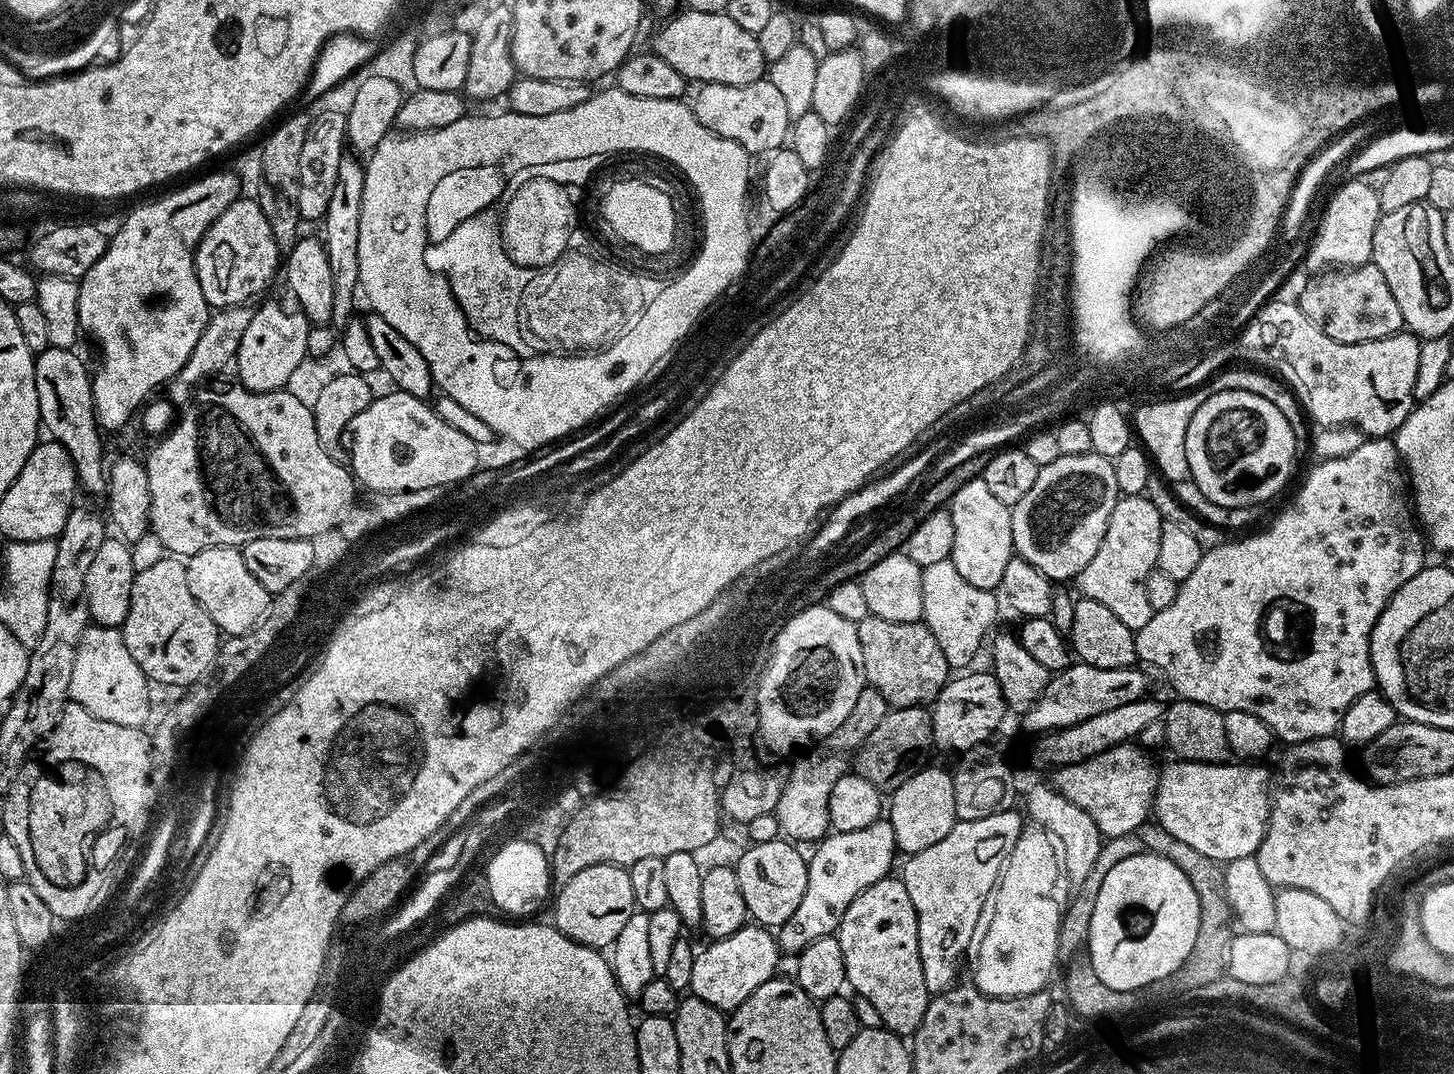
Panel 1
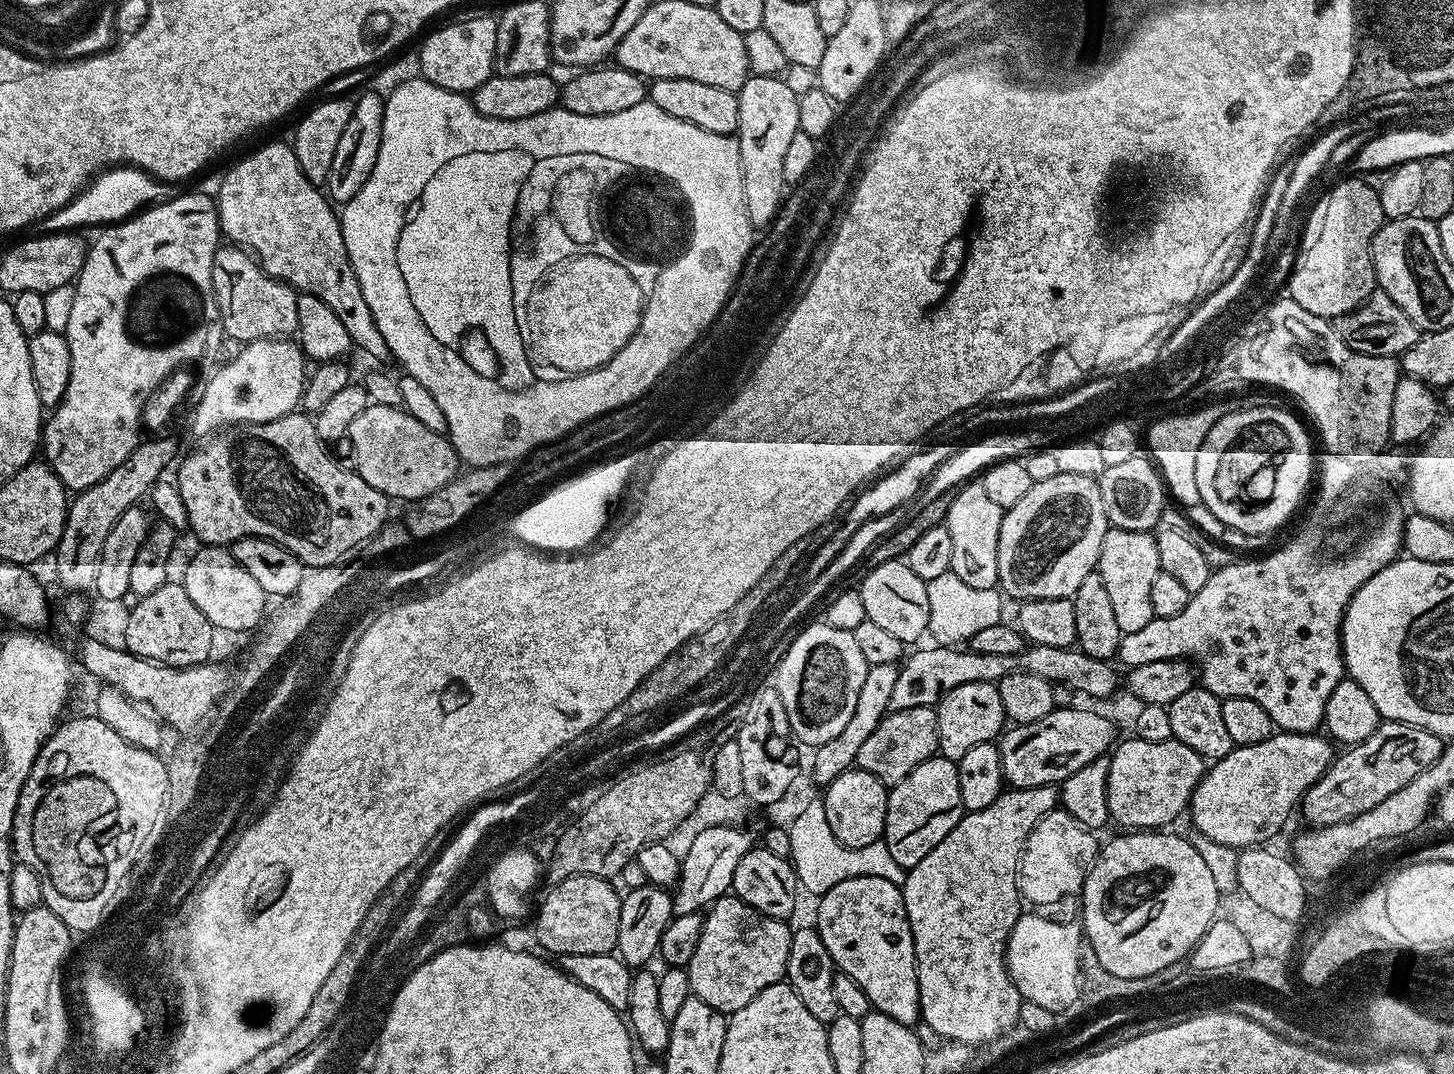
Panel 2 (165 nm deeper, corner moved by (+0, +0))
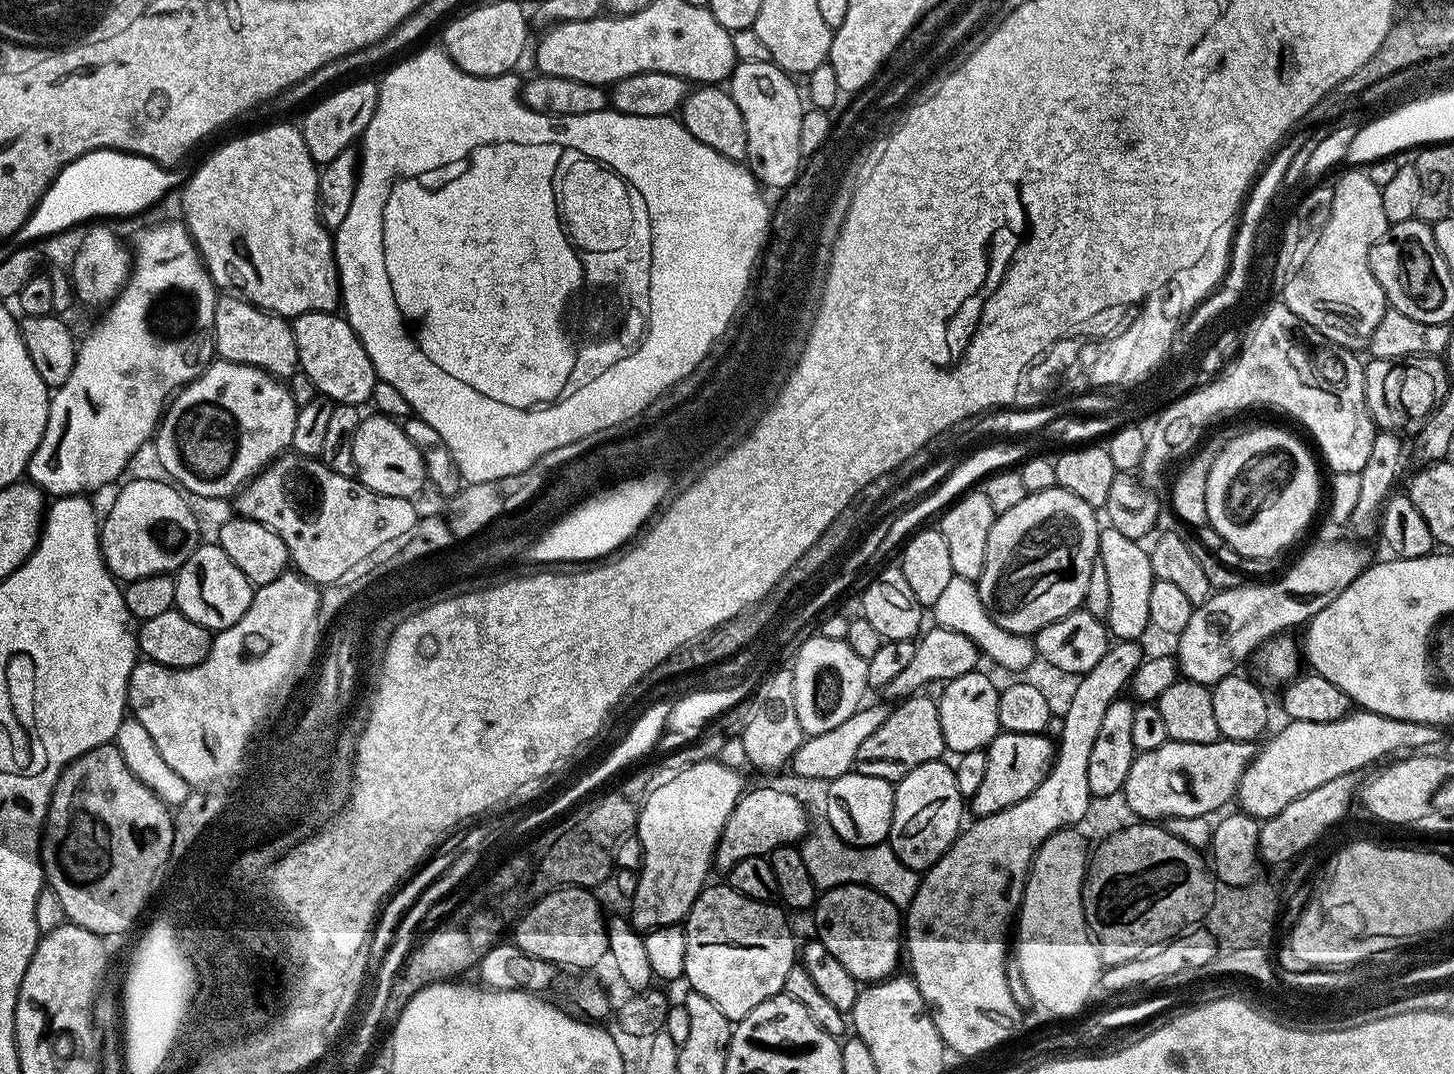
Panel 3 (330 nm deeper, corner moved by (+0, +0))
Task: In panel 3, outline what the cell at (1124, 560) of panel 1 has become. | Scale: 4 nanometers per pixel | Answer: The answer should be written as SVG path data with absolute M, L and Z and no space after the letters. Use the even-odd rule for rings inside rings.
M1109 526L1101 527L1098 559L1106 566L1106 583L1110 586L1110 610L1106 627L1120 642L1136 642L1150 625L1150 586L1153 582L1149 549L1139 540L1131 540L1125 534Z

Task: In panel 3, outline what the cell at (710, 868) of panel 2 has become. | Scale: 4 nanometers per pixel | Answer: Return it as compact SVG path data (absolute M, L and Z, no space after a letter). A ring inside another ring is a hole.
M771 786L756 788L753 792L745 791L729 816L720 840L716 846L714 864L724 874L732 871L733 866L742 862L742 858L751 856L767 857L776 848L795 845L803 841L809 831L809 809L800 804L798 798L792 797L782 789Z

